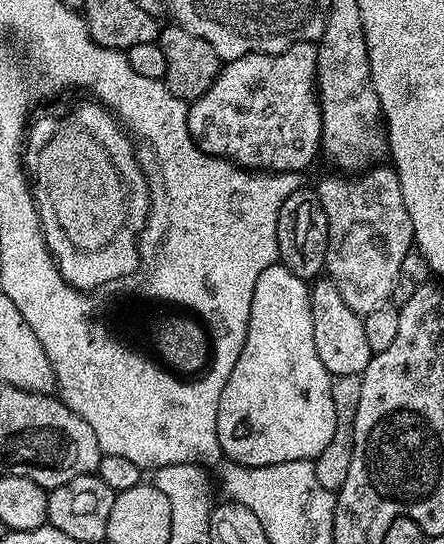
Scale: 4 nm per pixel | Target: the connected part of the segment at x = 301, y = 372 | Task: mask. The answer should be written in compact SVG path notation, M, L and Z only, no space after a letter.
M282 263L266 267L266 271L258 275L258 283L254 283L254 299L250 303L250 323L242 355L238 355L238 363L234 363L234 371L230 371L226 387L222 387L222 399L218 399L216 434L225 457L251 469L315 459L326 443L334 439L333 380L332 374L322 367L322 359L318 359L318 350L314 347L309 282L294 275L294 271Z

